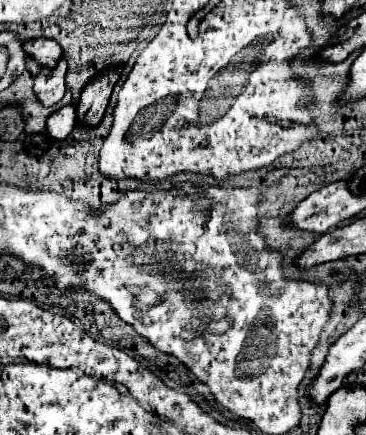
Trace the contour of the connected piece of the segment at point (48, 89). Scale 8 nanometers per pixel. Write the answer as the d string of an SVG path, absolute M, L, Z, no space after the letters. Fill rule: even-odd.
M60 58L54 68L42 68L40 74L34 78L34 92L44 106L54 106L62 100L66 90L64 82L66 70L68 70L66 58Z

